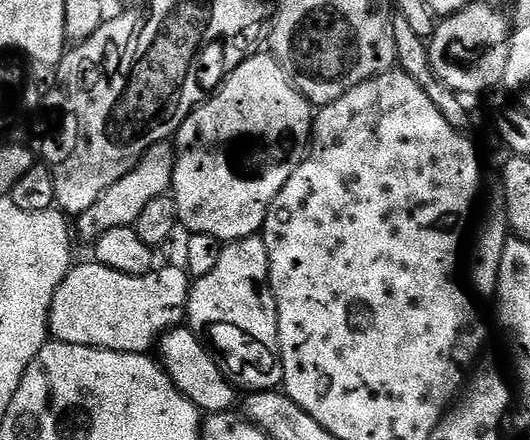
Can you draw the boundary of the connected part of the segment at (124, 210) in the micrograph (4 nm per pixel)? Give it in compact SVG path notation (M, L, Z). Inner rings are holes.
M171 140L147 149L143 157L132 166L131 171L122 179L118 179L114 187L107 189L98 199L98 203L90 207L90 211L81 213L75 218L74 229L79 240L81 237L88 243L95 243L99 237L106 235L106 231L114 231L114 227L135 226L138 215L142 215L142 211L154 199L165 196L171 190L175 166L176 147Z

